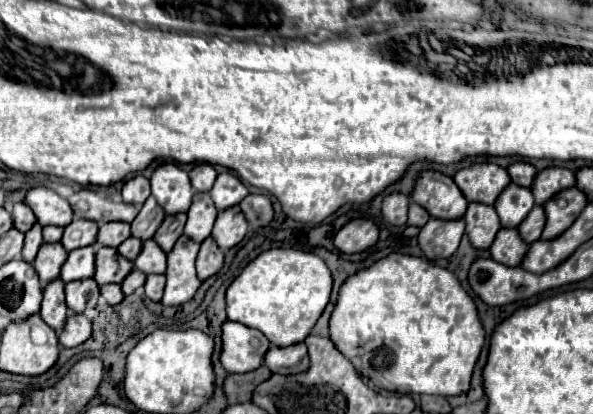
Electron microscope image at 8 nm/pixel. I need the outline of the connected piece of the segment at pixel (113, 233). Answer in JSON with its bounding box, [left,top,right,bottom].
[98,222,130,248]

